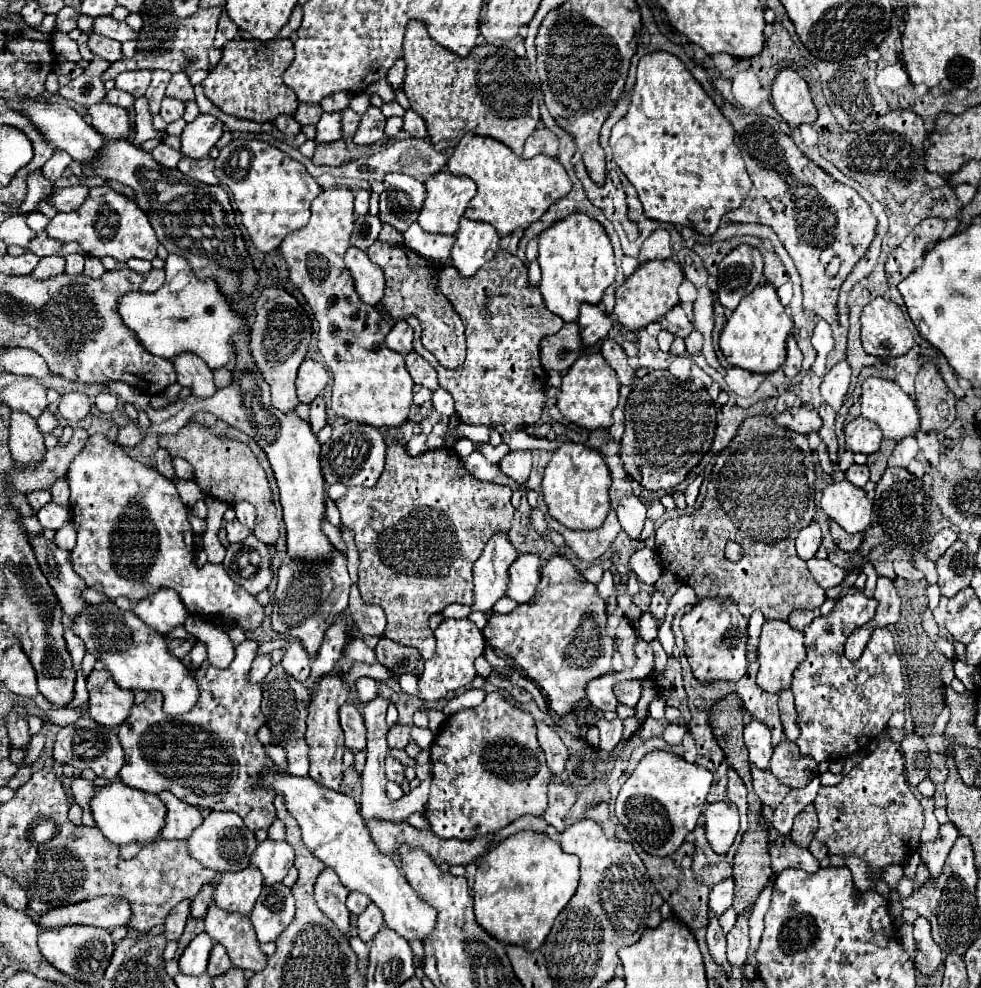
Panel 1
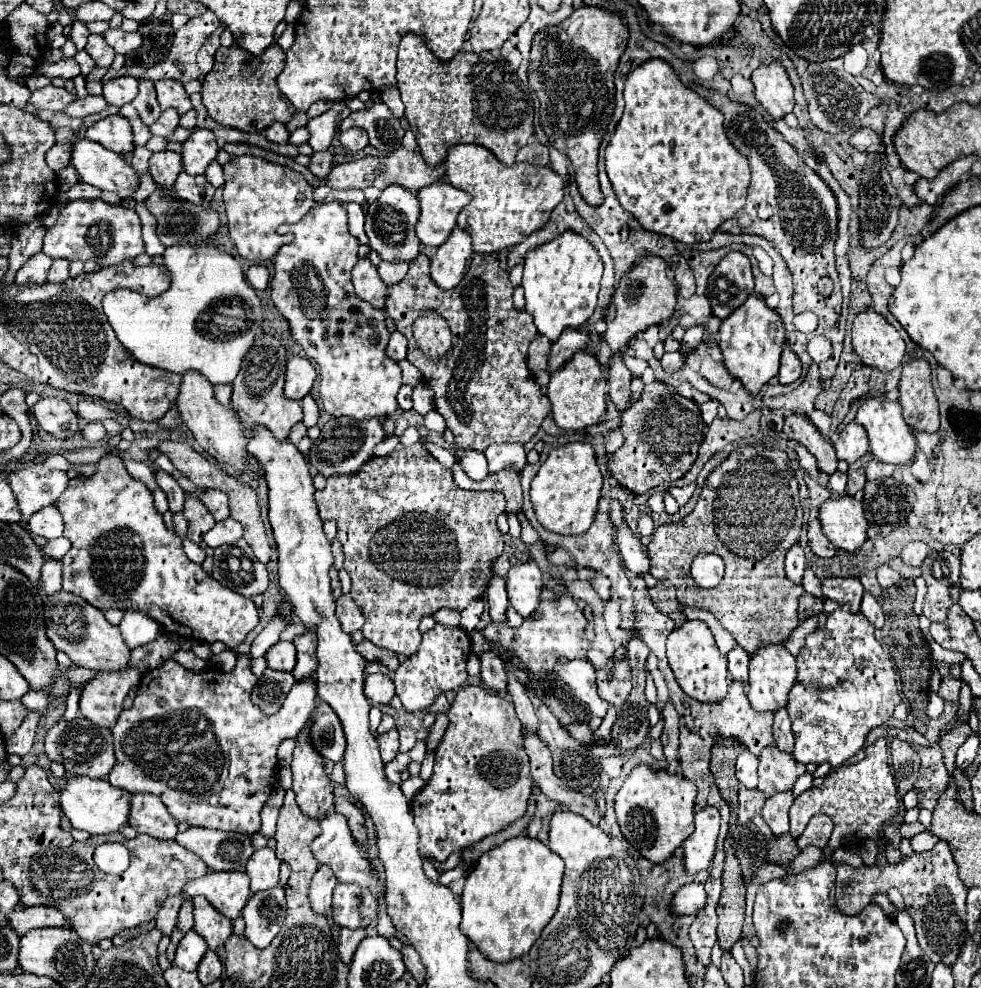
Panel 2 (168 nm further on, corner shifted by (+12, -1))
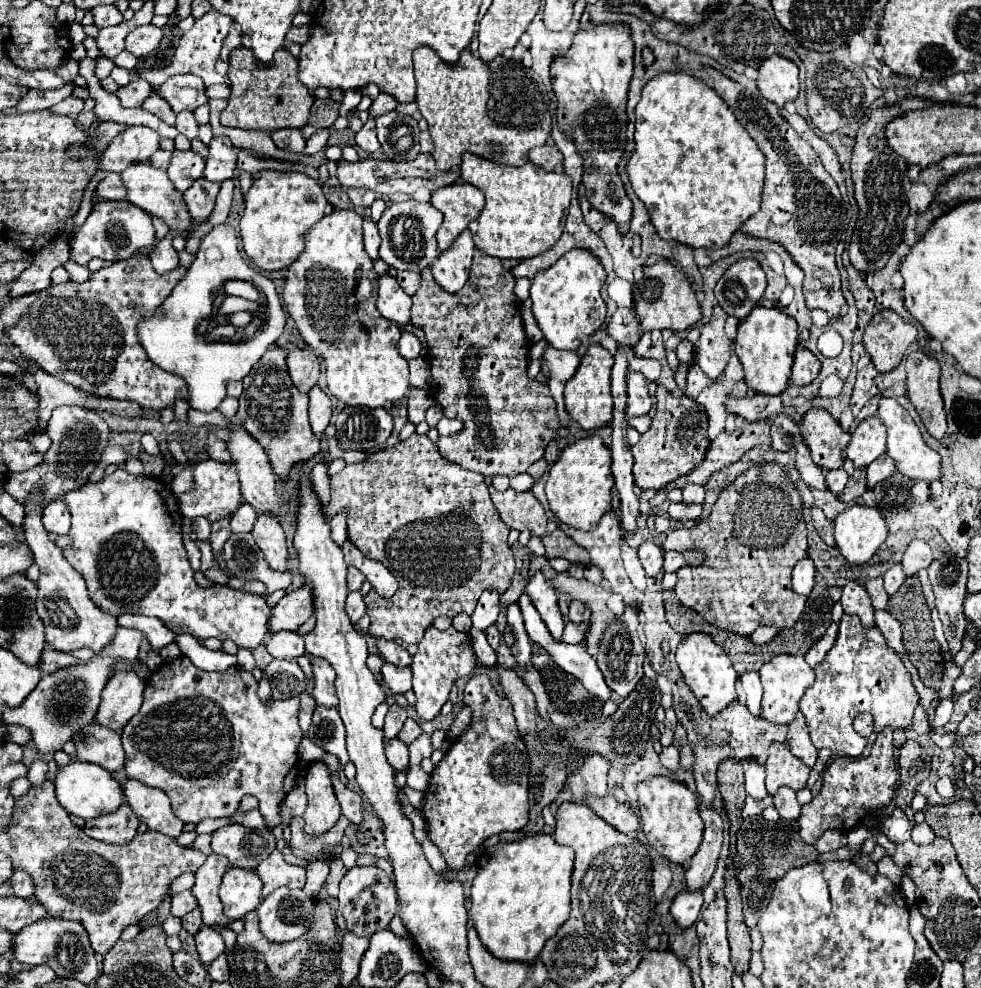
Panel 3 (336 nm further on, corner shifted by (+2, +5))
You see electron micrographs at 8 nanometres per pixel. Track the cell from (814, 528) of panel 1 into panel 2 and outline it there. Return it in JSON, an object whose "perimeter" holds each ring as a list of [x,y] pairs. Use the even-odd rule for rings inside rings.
{"perimeter":[[[798,543],[792,545],[792,549],[788,551],[784,569],[786,569],[786,577],[792,579],[792,583],[796,583],[796,585],[802,583],[802,575],[806,571],[806,559],[804,559],[804,551]]]}

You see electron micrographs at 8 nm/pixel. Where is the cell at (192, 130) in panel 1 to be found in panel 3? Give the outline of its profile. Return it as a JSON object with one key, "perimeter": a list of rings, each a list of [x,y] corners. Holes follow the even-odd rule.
{"perimeter":[[[214,137],[208,145],[210,153],[206,157],[206,169],[204,177],[208,181],[226,181],[234,177],[236,167],[236,151],[232,149],[232,143],[228,137]]]}

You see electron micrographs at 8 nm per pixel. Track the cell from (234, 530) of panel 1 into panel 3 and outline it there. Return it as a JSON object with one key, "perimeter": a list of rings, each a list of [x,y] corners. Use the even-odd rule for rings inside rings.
{"perimeter":[[[242,503],[238,507],[238,511],[232,515],[232,521],[230,521],[230,531],[232,533],[246,533],[252,529],[256,521],[256,511],[250,503]]]}

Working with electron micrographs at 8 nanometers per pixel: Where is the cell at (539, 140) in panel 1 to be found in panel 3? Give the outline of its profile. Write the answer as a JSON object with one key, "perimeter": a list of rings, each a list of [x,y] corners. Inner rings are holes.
{"perimeter":[[[546,143],[546,145],[540,145],[540,147],[530,149],[528,159],[532,163],[540,165],[546,171],[556,171],[560,167],[560,163],[562,163],[562,153],[556,149],[556,145]]]}

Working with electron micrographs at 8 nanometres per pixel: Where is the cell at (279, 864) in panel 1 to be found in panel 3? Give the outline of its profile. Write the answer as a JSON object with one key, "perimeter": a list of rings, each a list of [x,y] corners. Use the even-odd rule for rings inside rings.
{"perimeter":[[[274,849],[270,857],[266,857],[258,867],[256,867],[258,877],[262,879],[262,895],[270,895],[278,887],[290,887],[290,889],[302,889],[306,885],[306,869],[298,865],[288,865],[284,861],[282,851]]]}

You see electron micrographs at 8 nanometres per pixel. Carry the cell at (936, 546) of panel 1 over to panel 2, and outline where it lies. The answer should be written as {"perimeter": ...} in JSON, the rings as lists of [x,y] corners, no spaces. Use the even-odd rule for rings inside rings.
{"perimeter":[[[914,541],[914,543],[908,543],[902,553],[900,553],[900,559],[906,563],[906,565],[912,565],[912,567],[920,567],[922,561],[926,559],[928,555],[928,545],[922,543],[922,541]]]}

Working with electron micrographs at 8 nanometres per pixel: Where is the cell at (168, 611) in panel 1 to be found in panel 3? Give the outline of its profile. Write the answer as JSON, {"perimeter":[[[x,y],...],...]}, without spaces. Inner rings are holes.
{"perimeter":[[[118,627],[118,633],[112,641],[110,647],[106,647],[100,655],[94,655],[88,663],[78,663],[70,669],[60,669],[56,673],[44,675],[38,683],[38,687],[34,689],[34,693],[30,693],[30,697],[26,697],[26,701],[18,707],[6,707],[4,711],[4,719],[8,725],[22,725],[26,729],[32,731],[32,741],[36,743],[36,747],[46,753],[46,751],[58,751],[66,741],[72,739],[72,735],[76,731],[80,731],[84,725],[88,725],[100,705],[100,693],[106,685],[106,679],[112,675],[112,665],[118,659],[136,659],[138,651],[140,651],[140,643],[146,639],[144,633],[140,633],[138,629],[126,629],[126,627]]]}

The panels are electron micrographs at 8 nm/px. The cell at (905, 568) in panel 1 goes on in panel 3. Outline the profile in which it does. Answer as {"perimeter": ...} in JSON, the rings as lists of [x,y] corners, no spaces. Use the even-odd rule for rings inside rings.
{"perimeter":[[[900,563],[894,565],[894,567],[890,567],[884,573],[884,589],[886,589],[886,593],[894,595],[898,591],[898,587],[904,583],[904,579],[906,579],[906,575],[902,573],[902,565]]]}

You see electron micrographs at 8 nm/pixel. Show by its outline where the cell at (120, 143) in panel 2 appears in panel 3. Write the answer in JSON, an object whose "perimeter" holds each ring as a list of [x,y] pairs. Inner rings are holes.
{"perimeter":[[[140,125],[126,127],[102,151],[100,159],[96,161],[96,173],[98,171],[120,173],[132,161],[148,161],[152,153],[158,149],[158,141],[160,135],[150,127]]]}

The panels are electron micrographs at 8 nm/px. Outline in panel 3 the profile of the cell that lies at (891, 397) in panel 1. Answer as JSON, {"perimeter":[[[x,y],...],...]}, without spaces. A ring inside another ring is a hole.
{"perimeter":[[[882,397],[880,399],[880,407],[878,407],[878,417],[886,425],[886,429],[888,429],[886,453],[896,461],[898,471],[904,473],[904,475],[908,475],[910,479],[924,479],[928,483],[932,483],[934,479],[938,479],[940,477],[940,455],[926,445],[926,441],[922,439],[920,429],[912,421],[910,413],[896,399]]]}

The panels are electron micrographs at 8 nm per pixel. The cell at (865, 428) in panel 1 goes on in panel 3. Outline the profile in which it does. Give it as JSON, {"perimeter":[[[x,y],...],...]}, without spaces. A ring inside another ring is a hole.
{"perimeter":[[[874,415],[858,423],[852,433],[850,445],[846,447],[846,455],[850,461],[854,461],[854,467],[858,469],[862,465],[870,465],[882,453],[886,453],[886,427]]]}

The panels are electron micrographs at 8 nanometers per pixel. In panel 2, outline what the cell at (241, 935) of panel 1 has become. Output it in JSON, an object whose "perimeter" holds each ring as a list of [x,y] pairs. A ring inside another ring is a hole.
{"perimeter":[[[194,897],[194,931],[202,935],[212,951],[216,951],[228,935],[232,935],[232,921],[224,919],[204,897]]]}

